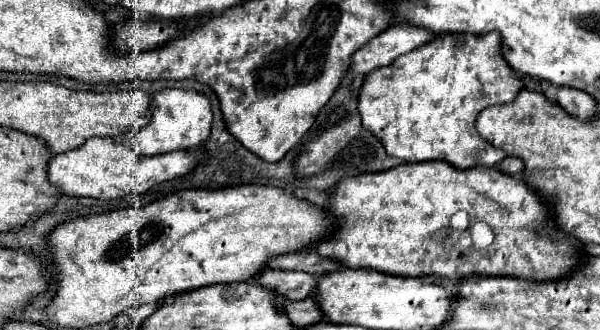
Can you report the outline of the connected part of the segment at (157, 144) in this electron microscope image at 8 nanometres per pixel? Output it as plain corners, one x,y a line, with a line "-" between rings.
162,89
154,93
154,99
150,103
150,123
140,131
124,131
118,139
126,145
132,145
142,155
158,155
158,153
170,153
170,151
190,151
200,147
208,135
210,135
210,123
212,123
212,111
210,111
210,99
196,93
196,91
184,91
184,89

